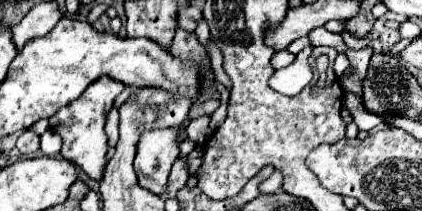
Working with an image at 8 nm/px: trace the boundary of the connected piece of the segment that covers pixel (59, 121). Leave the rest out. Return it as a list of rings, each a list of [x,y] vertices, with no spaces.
[[[101,76],[99,80],[87,86],[87,92],[83,92],[83,96],[63,106],[59,112],[55,112],[55,116],[49,118],[51,130],[55,130],[63,138],[61,156],[77,164],[87,176],[95,180],[101,180],[105,168],[105,154],[107,154],[107,136],[103,132],[105,118],[113,106],[113,100],[121,94],[121,90],[123,90],[123,82],[113,80],[111,76]]]

